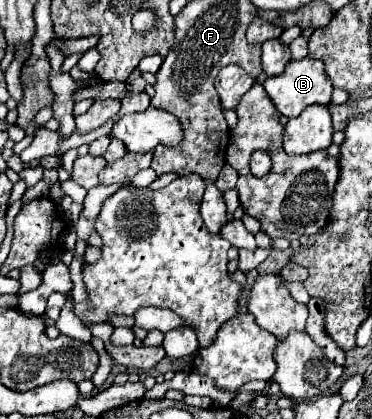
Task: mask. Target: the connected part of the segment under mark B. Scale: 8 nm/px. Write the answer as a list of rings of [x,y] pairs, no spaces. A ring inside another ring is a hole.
[[[305,57],[301,61],[289,61],[285,67],[285,73],[277,75],[277,77],[269,77],[263,83],[263,87],[265,87],[267,95],[271,97],[271,101],[275,103],[277,111],[285,117],[299,117],[305,107],[315,105],[315,103],[329,105],[331,93],[333,93],[331,79],[327,77],[323,63],[319,59],[311,59],[311,57]]]

